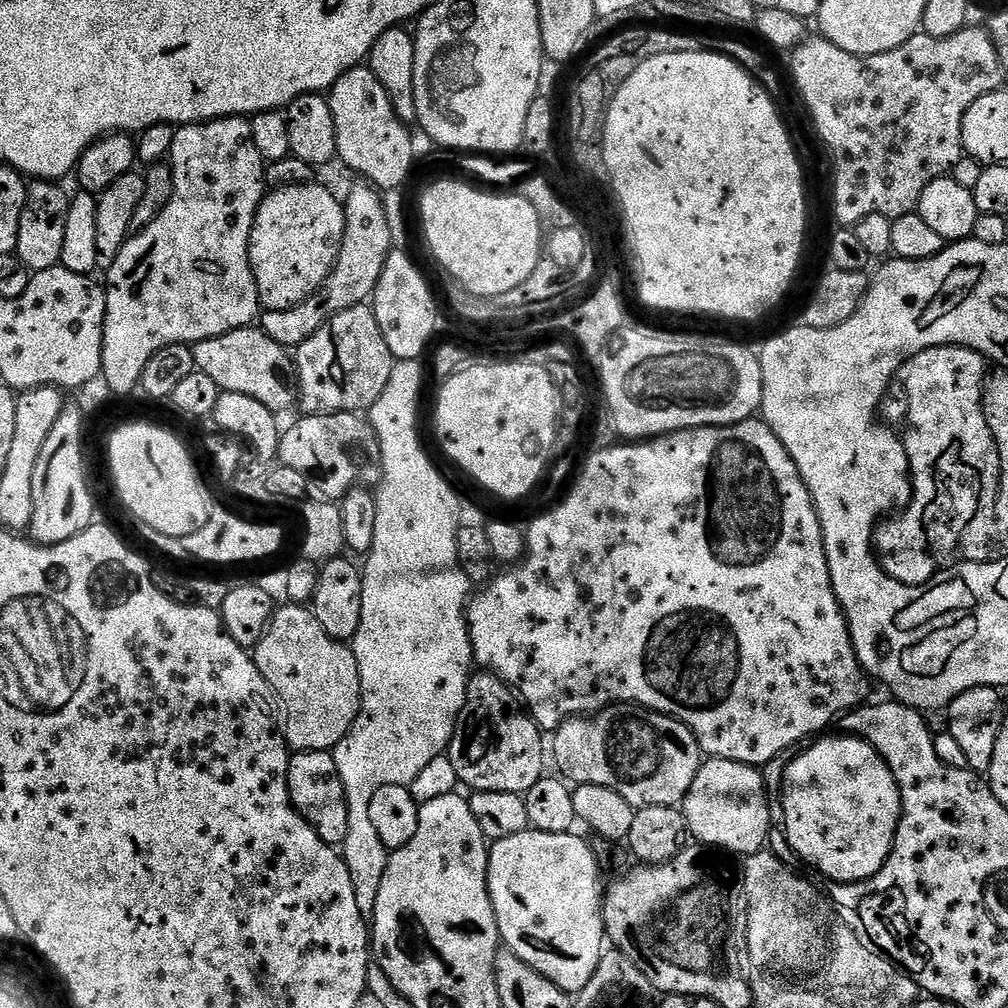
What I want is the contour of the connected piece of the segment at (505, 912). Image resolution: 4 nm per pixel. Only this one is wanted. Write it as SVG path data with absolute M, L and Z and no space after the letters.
M524 829L518 834L511 835L510 838L495 840L491 843L485 859L485 872L487 874L487 890L491 899L492 909L495 912L495 922L498 926L501 943L507 951L514 953L524 964L530 966L540 976L546 977L552 984L568 993L570 996L579 995L590 978L597 975L597 968L600 964L600 946L605 939L602 917L602 888L598 886L599 866L591 852L589 843L584 839L574 835L574 832L544 832Z

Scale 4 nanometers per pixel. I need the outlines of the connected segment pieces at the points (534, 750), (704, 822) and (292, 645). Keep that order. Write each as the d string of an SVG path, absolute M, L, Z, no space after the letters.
M479 674L467 681L466 703L461 707L456 717L456 727L452 740L448 744L446 757L453 764L457 781L465 784L472 792L519 792L521 794L530 790L542 779L540 772L546 764L546 744L540 741L541 729L536 727L534 720L525 715L515 716L504 709L504 700L499 696L501 685L490 674Z
M705 759L682 801L687 835L692 835L697 845L737 852L740 858L761 851L768 840L768 804L764 801L764 780L760 772L759 767L750 764Z
M288 602L285 608L277 607L272 613L268 622L268 628L265 629L254 649L254 661L256 669L260 675L261 681L266 685L267 691L280 703L280 716L278 712L278 731L284 737L284 743L293 753L297 752L332 752L338 742L342 742L344 735L350 730L352 720L356 716L358 707L358 681L356 679L356 660L352 657L351 647L347 643L339 640L332 640L324 631L322 626L313 618L311 611L307 607L301 606L296 602Z

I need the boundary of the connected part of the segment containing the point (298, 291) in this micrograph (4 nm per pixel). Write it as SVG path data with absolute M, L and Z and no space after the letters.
M312 183L291 184L288 188L269 191L261 199L256 221L252 223L252 232L248 235L248 266L252 269L252 281L256 284L260 303L269 312L301 304L320 289L336 262L340 239L344 236L344 206L332 197L330 189Z

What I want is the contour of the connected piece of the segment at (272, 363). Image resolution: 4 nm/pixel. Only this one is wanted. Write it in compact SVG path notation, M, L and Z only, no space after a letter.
M252 326L203 340L192 348L195 371L206 374L206 378L217 384L221 392L246 394L273 410L279 410L288 404L288 388L280 377L284 356L285 349L279 348L269 336Z

